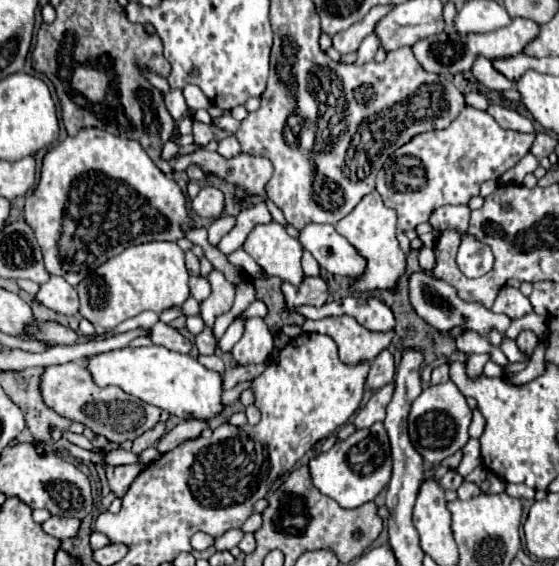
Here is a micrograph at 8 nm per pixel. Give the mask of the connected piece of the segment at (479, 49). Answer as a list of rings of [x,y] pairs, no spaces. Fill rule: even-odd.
[[[514,18],[508,26],[498,28],[494,32],[486,32],[486,34],[458,34],[454,30],[444,30],[440,34],[418,40],[412,46],[412,52],[426,72],[434,72],[434,74],[450,72],[454,76],[454,74],[462,74],[466,70],[472,70],[472,64],[476,62],[478,56],[488,58],[488,60],[516,56],[536,36],[538,36],[538,24],[536,22],[526,20],[526,18]]]

